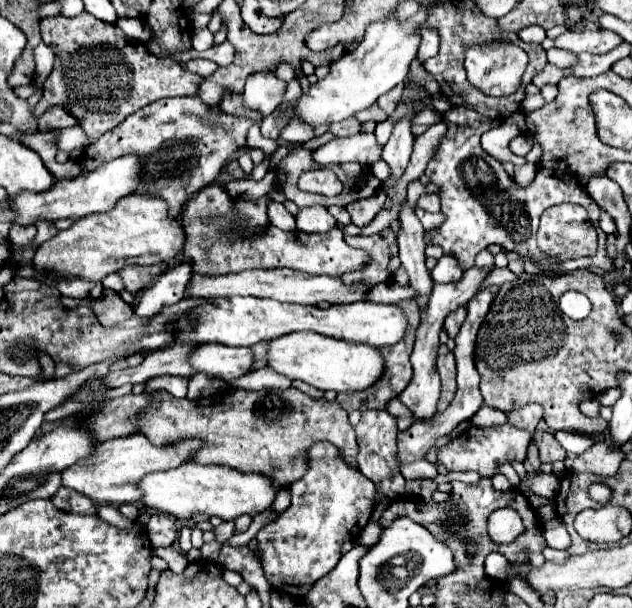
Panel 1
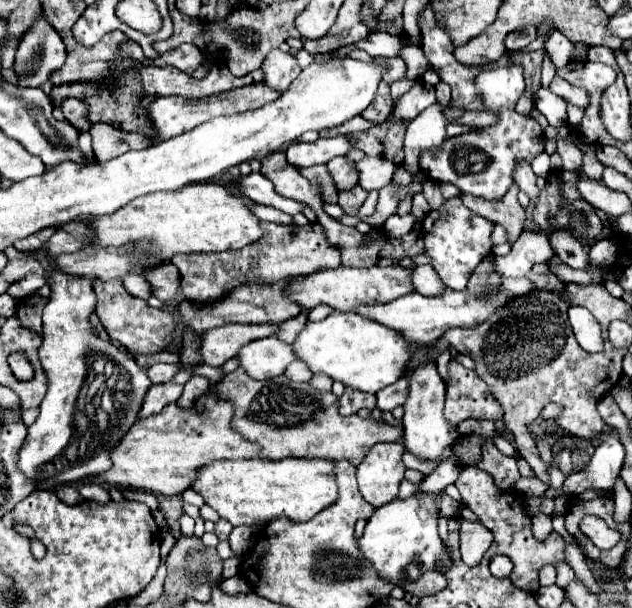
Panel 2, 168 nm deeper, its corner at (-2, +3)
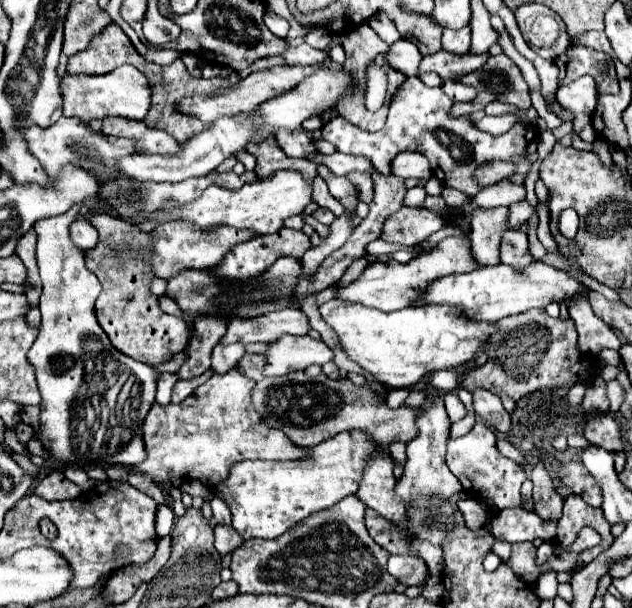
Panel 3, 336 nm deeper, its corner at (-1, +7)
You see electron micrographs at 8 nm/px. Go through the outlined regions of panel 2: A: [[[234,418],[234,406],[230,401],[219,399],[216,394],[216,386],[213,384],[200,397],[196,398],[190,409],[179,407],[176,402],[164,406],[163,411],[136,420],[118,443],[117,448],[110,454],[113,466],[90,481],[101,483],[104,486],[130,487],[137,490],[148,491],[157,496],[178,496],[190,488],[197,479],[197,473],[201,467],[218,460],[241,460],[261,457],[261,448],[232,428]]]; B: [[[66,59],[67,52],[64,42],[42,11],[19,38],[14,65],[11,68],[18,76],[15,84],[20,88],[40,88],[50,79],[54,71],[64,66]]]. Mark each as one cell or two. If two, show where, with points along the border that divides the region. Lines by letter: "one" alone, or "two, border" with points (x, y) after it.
A: one
B: one

